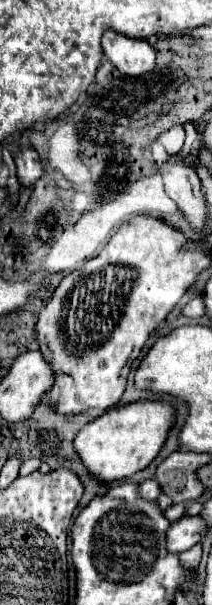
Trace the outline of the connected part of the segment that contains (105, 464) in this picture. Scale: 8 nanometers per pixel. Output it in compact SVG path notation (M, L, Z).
M133 402L127 406L117 406L89 422L75 436L73 448L91 476L111 484L147 468L159 454L171 424L173 410L167 402Z

